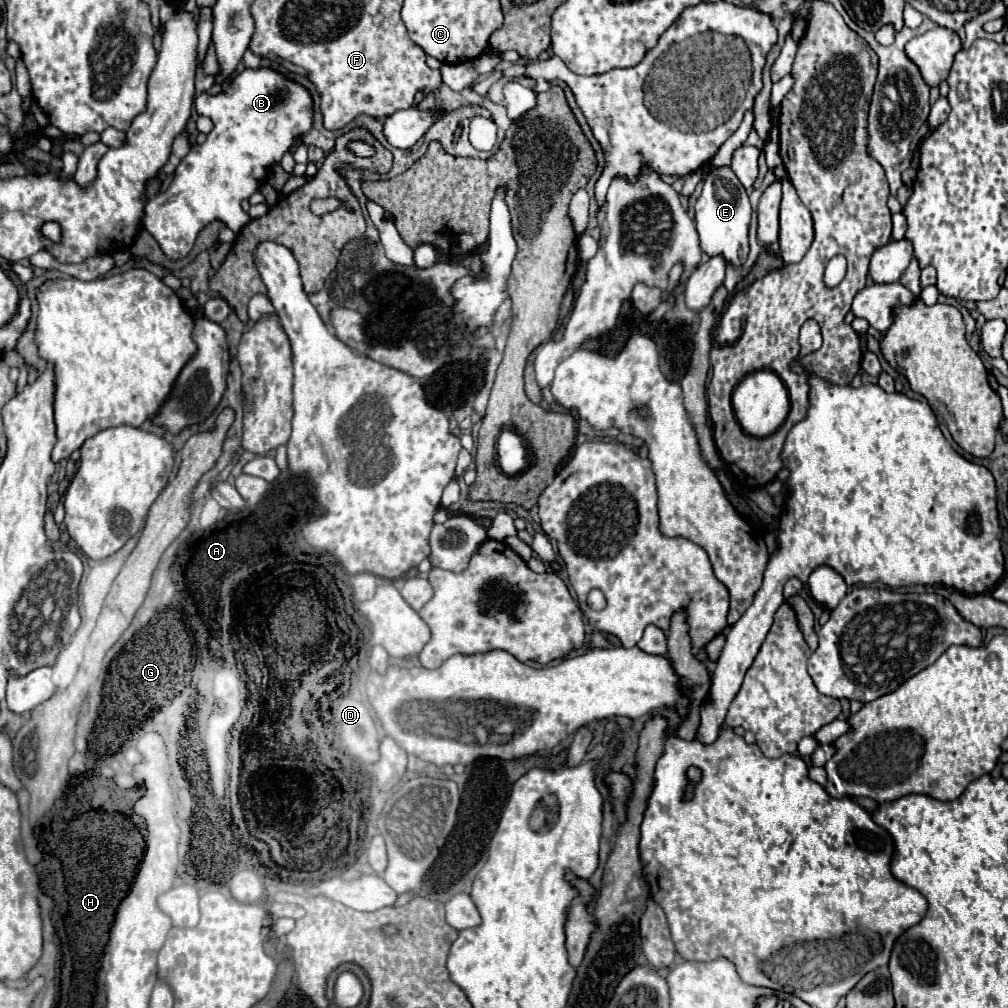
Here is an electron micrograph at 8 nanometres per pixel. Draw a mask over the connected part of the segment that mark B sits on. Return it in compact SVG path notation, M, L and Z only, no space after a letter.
M245 69L243 73L233 77L227 91L219 95L201 93L195 99L197 113L207 115L215 127L207 135L207 141L203 145L193 145L191 151L181 159L167 191L159 193L155 199L147 201L145 205L143 229L147 229L155 237L155 241L159 243L167 259L177 261L185 257L193 249L199 231L213 221L225 223L225 227L229 227L233 233L239 233L243 225L251 221L251 217L241 209L241 201L249 199L251 193L259 189L269 169L275 163L279 163L281 157L289 151L289 147L293 145L293 139L299 139L303 133L311 129L313 125L311 105L313 101L305 87L285 79L281 73L273 69Z

